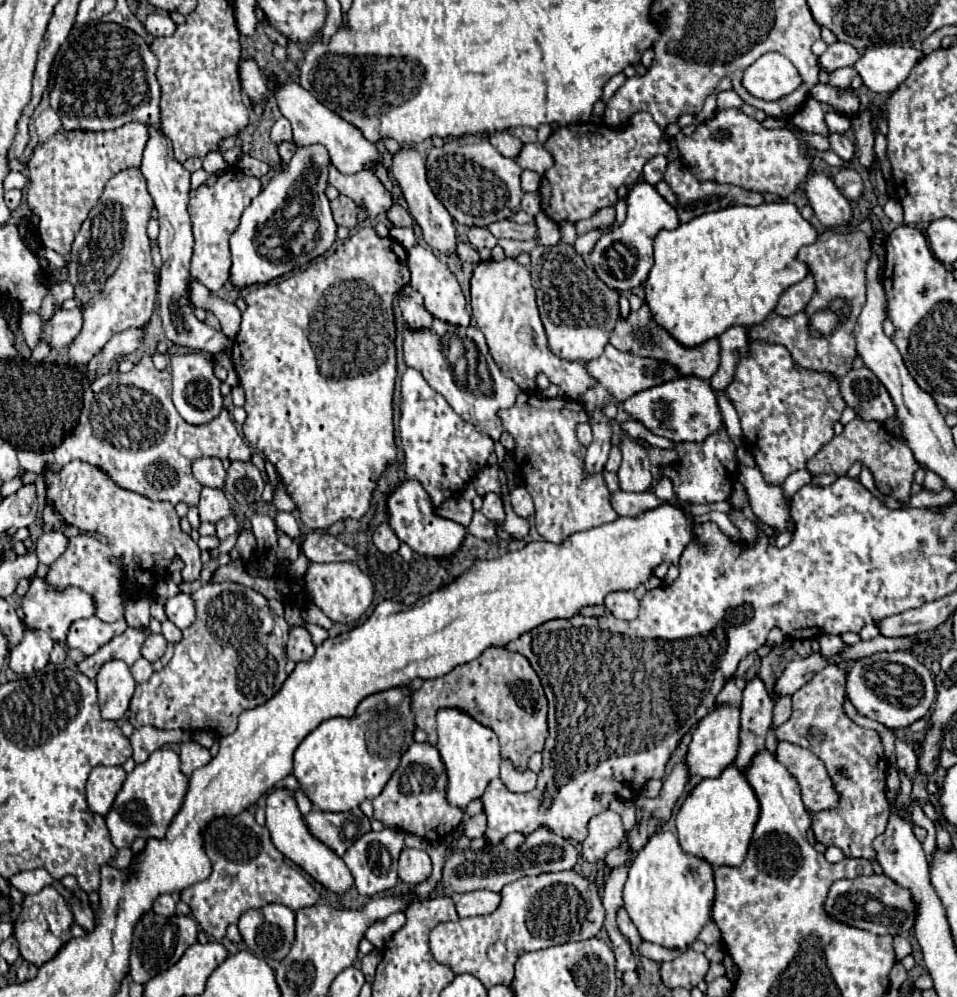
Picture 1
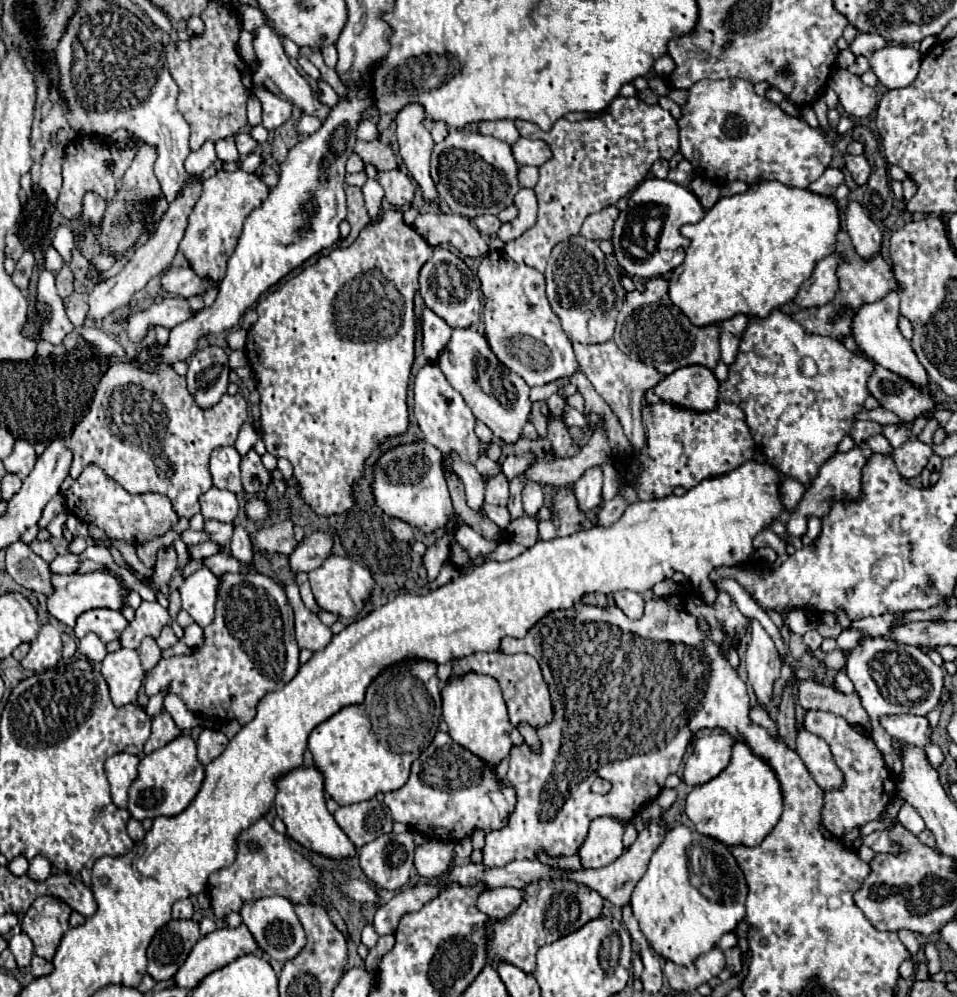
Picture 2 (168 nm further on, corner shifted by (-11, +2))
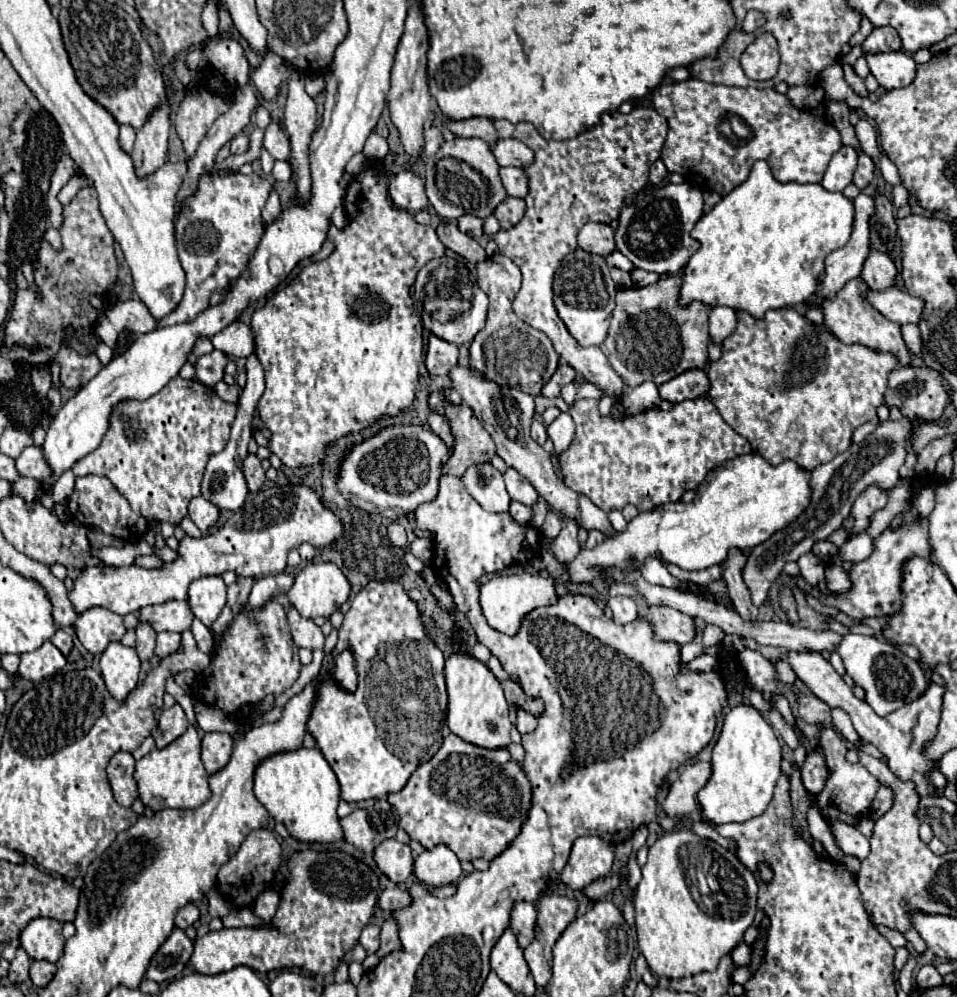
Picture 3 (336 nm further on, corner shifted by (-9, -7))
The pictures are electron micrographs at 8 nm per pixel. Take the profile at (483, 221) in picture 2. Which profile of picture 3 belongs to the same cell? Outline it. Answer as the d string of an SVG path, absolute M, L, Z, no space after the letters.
M464 215L464 217L458 217L458 229L470 237L480 237L484 231L482 231L482 219L480 217L472 217L472 215Z

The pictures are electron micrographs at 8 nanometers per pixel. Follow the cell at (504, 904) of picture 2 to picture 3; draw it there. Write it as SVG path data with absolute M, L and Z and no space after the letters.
M526 901L516 903L512 909L510 927L514 929L518 943L522 947L528 947L534 941L534 933L536 933L536 907L534 907L534 903L526 903Z

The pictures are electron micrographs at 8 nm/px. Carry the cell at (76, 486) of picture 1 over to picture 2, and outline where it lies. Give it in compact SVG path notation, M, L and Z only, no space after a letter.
M90 464L82 470L82 474L74 480L74 484L66 490L66 508L70 514L96 524L106 533L108 538L130 542L132 546L146 544L154 538L164 536L178 522L178 514L174 512L170 500L162 494L128 494L120 484L104 474L102 468Z

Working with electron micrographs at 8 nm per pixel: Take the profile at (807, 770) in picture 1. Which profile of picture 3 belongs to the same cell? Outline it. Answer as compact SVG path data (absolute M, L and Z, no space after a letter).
M818 753L808 755L806 757L806 763L802 767L802 783L804 783L804 787L810 793L818 795L824 789L826 779L828 779L828 769L826 769L824 759Z

